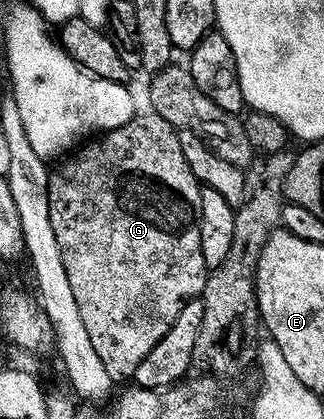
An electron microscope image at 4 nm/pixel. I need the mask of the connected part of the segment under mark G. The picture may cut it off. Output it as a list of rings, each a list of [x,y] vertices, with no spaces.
[[[135,113],[120,128],[99,133],[62,160],[67,162],[59,161],[59,166],[49,171],[48,211],[69,287],[76,296],[85,331],[114,380],[133,379],[140,360],[176,324],[184,304],[201,295],[208,273],[204,252],[200,252],[198,209],[202,186],[188,168],[184,152],[180,152],[178,130],[159,114],[145,113]]]

